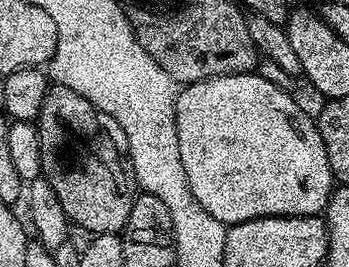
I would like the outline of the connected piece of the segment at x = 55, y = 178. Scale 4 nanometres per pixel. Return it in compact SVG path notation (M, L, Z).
M56 84L49 89L38 119L42 140L42 176L46 179L62 210L73 226L81 226L92 235L120 234L130 220L132 205L138 193L136 179L126 161L125 147L120 142L122 128L106 112L99 110L86 96L78 96L74 88Z

